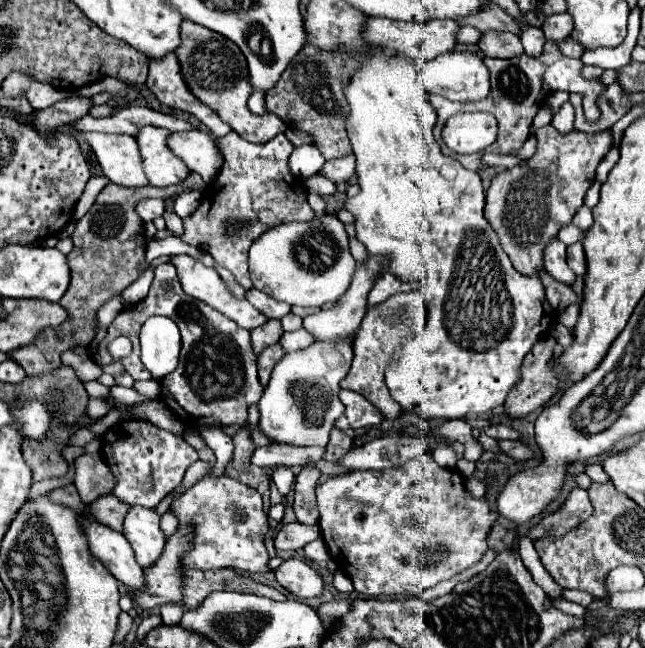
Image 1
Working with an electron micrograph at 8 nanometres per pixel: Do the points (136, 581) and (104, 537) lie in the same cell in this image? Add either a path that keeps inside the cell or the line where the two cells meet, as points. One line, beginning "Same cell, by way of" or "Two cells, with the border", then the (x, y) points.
Same cell, by way of (111, 555)

